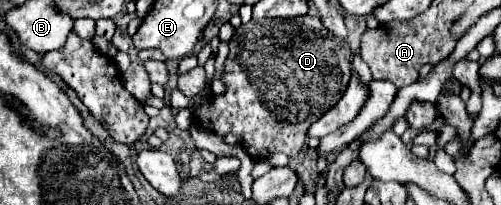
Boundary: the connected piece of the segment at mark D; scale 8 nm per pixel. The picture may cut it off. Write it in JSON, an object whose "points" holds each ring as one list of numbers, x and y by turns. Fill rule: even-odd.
{"points":[[273,18,273,20,251,20,241,24,233,34,233,50,225,60,225,72,221,82,225,84,223,94,205,96,201,108,197,108,197,122,205,130,225,138,227,134,241,136,243,150,255,160,265,160,275,152,297,156,307,138,309,126,331,110,343,96,351,78,351,48,325,30,319,18]]}

